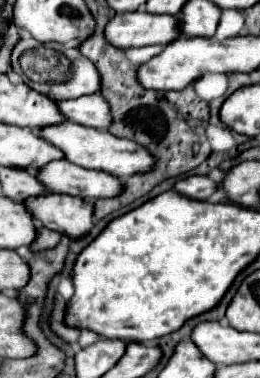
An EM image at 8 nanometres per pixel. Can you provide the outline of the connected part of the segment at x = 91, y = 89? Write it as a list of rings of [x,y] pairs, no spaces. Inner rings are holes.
[[[56,42],[48,44],[48,46],[64,52],[66,58],[72,62],[72,78],[66,80],[66,82],[60,82],[56,86],[36,84],[36,82],[30,82],[28,78],[24,78],[30,88],[34,88],[40,94],[46,94],[50,100],[56,100],[56,102],[100,92],[100,84],[102,84],[100,72],[96,70],[96,66],[88,58],[84,58],[80,54],[80,50],[76,46],[62,46],[62,44],[56,44]]]

